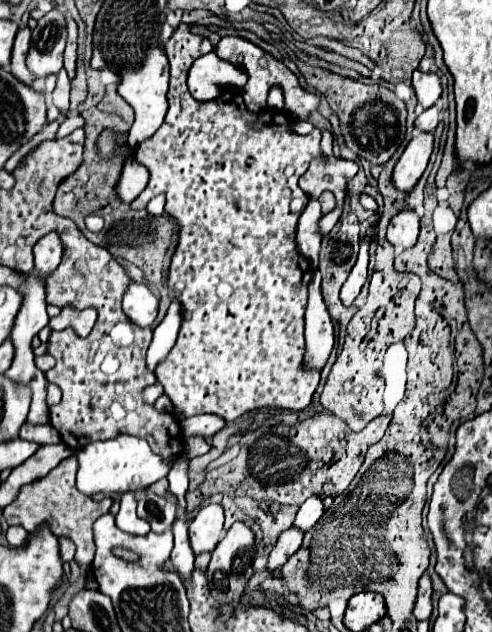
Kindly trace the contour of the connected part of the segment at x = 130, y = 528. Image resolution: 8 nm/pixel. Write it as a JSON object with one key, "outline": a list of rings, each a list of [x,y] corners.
{"outline":[[[125,492],[121,496],[121,510],[119,514],[115,516],[115,522],[117,526],[127,532],[127,534],[147,534],[151,528],[145,520],[141,520],[137,514],[135,514],[135,498],[131,492]]]}

